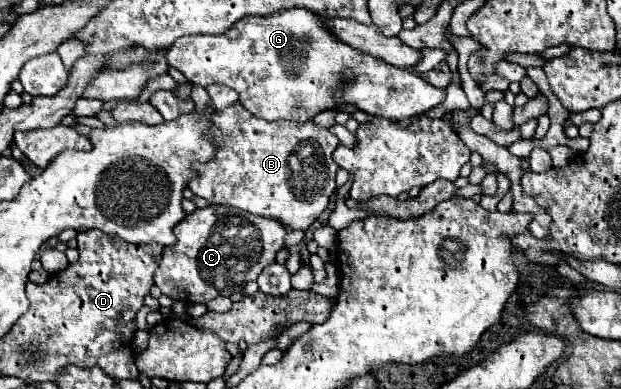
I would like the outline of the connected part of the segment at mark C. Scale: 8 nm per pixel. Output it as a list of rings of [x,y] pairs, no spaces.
[[[208,206],[188,214],[184,222],[176,224],[174,234],[178,242],[164,248],[154,282],[172,300],[208,304],[216,296],[232,296],[256,280],[262,268],[274,262],[276,252],[284,248],[288,232],[272,218],[254,216],[230,206]]]

